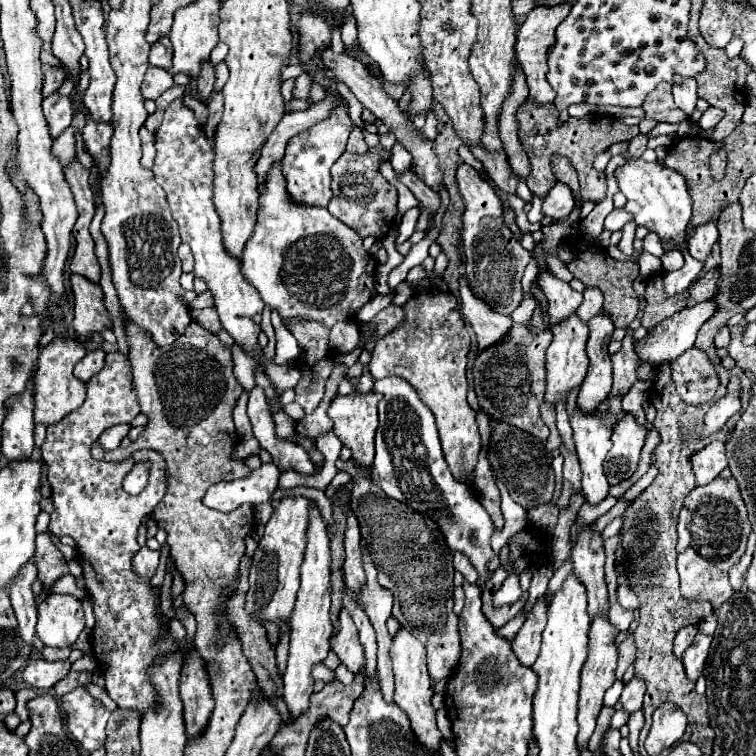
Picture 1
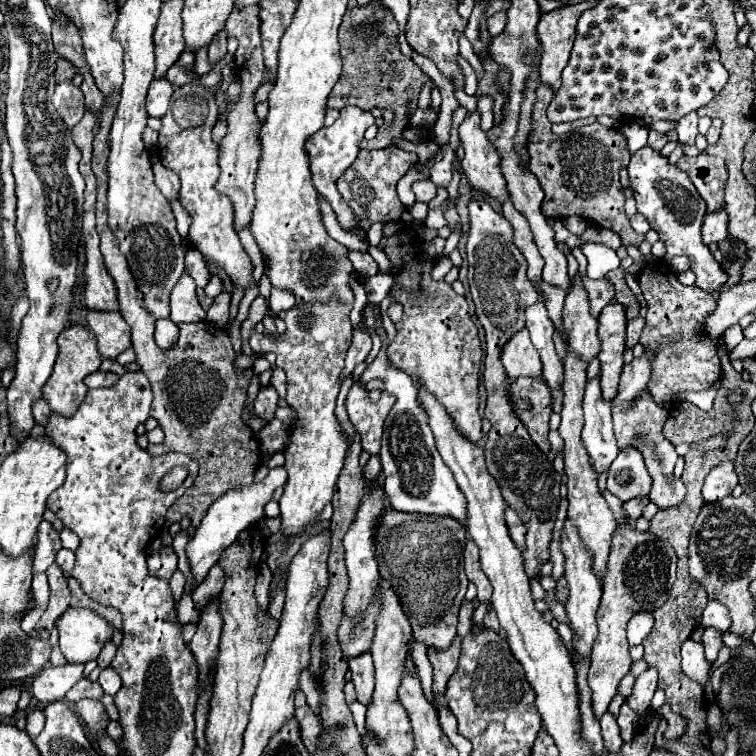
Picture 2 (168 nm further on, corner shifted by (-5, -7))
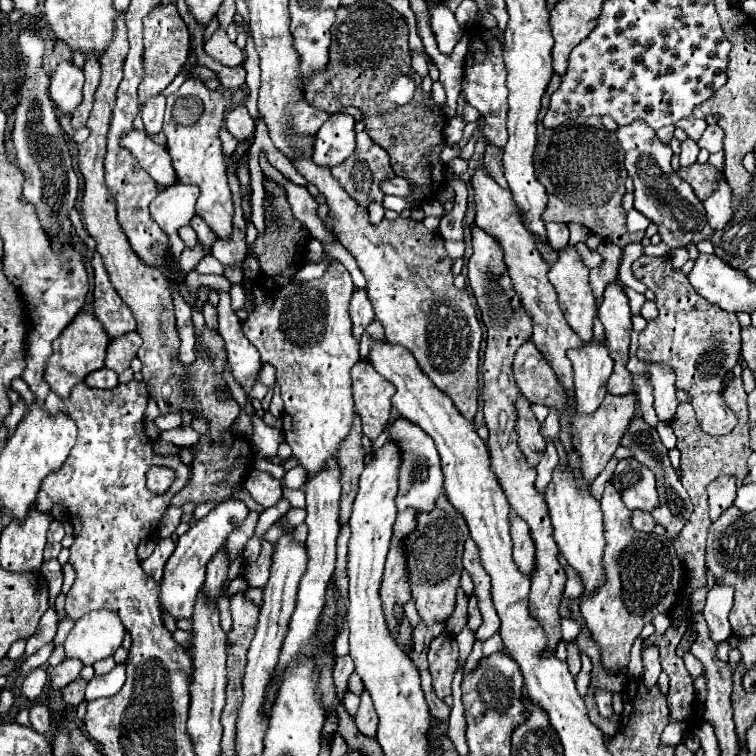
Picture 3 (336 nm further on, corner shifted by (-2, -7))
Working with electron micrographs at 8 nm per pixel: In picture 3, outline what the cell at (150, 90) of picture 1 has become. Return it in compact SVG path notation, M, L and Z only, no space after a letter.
M160 94L160 96L150 98L150 100L142 106L140 114L142 114L144 130L146 130L146 134L148 134L148 136L154 136L154 134L158 134L158 132L162 130L164 106L166 106L166 100L164 100L164 96L162 96L162 94Z

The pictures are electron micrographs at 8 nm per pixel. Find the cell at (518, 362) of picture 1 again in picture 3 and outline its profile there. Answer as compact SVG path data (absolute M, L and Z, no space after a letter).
M522 394L518 396L516 410L518 410L516 432L518 432L520 450L526 456L528 464L536 468L542 454L544 454L544 448L546 448L546 442L540 436L540 424L538 424L538 420L536 420L532 408L530 408L530 400L526 400Z

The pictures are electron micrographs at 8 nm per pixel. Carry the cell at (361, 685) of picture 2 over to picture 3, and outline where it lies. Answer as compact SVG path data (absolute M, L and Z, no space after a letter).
M364 692L360 698L362 698L362 702L360 702L360 708L358 708L358 714L356 714L356 726L358 726L358 730L360 730L364 736L376 738L378 714L374 712L372 698L370 698L368 692Z

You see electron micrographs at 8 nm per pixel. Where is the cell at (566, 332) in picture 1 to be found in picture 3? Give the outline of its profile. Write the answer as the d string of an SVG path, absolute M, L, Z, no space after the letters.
M566 246L564 250L558 252L558 260L552 264L550 272L548 272L548 280L554 286L556 294L558 294L558 304L560 310L564 312L566 322L570 324L570 328L586 342L592 338L592 320L596 314L596 306L594 306L594 294L590 292L590 284L588 284L588 268L582 262L578 250L574 246Z

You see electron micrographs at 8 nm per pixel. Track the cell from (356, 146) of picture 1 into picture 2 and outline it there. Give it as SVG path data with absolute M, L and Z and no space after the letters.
M367 4L363 8L347 10L343 22L339 26L339 44L341 44L341 58L343 58L343 72L339 82L333 86L329 94L329 108L341 110L341 106L359 106L365 110L373 108L391 108L395 110L395 118L389 124L379 128L375 140L364 139L360 149L382 149L391 144L393 138L401 138L403 128L409 124L409 116L417 110L417 98L425 82L431 78L407 56L401 54L397 46L397 22L393 14L377 4Z

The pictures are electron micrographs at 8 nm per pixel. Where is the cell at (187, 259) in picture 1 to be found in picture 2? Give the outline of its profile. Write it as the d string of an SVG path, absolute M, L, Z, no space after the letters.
M193 248L185 256L185 272L197 282L199 288L203 288L207 284L207 280L209 280L209 270L207 270L201 254L197 250L193 250Z

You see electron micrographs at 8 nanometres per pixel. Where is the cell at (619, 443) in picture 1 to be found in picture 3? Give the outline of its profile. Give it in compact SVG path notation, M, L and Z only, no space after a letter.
M634 458L620 460L614 470L614 486L620 490L622 500L628 510L652 512L658 508L658 490L656 476Z

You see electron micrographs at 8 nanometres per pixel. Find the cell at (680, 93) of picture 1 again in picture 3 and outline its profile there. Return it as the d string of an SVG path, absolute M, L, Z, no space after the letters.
M692 138L684 140L682 142L682 152L680 152L680 166L692 166L698 158L698 152L700 152L700 148Z

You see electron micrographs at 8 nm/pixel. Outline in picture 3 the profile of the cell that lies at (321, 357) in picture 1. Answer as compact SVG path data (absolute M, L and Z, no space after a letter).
M334 262L326 272L308 282L282 286L268 296L244 322L244 334L256 346L264 364L276 368L284 414L282 430L292 446L292 456L314 476L328 458L338 454L338 444L348 436L354 416L350 370L360 360L360 344L352 336L348 302L354 284L348 270Z

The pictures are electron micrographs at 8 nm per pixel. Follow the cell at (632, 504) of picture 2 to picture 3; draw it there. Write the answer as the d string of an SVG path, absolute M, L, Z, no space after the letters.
M632 512L632 526L642 532L652 532L656 526L656 520L648 512Z

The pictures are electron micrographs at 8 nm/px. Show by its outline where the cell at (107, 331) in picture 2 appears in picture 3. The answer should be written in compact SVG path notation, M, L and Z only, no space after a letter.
M136 332L124 334L120 338L112 338L106 352L106 368L114 370L116 374L122 374L126 368L130 368L130 362L136 356L140 344L142 338Z

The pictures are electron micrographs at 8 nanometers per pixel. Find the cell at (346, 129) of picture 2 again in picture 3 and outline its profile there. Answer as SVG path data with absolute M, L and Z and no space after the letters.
M332 114L314 138L314 162L318 166L342 164L356 146L354 118L348 114Z

